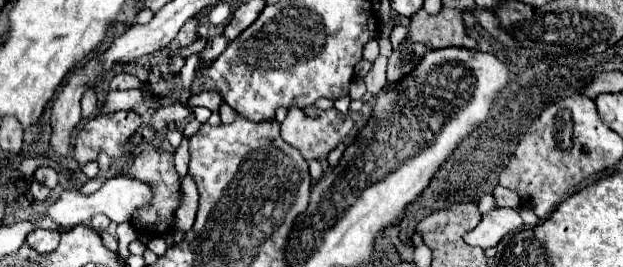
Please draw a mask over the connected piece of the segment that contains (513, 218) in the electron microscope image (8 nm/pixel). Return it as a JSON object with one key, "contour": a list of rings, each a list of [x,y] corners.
{"contour":[[[496,207],[482,217],[482,221],[476,229],[472,229],[470,233],[464,235],[464,241],[468,245],[488,249],[488,247],[498,245],[504,235],[508,235],[510,231],[514,231],[522,225],[524,225],[524,221],[522,221],[522,217],[518,215],[516,209]]]}

